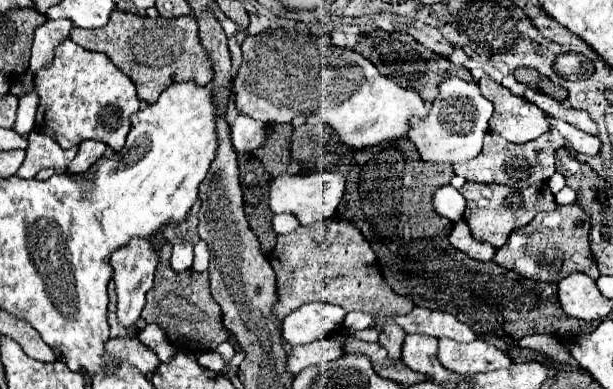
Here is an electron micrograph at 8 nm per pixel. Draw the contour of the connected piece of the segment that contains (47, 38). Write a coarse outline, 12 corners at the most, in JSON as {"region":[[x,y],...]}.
{"region":[[47,20],[35,30],[31,72],[51,62],[71,20]]}

